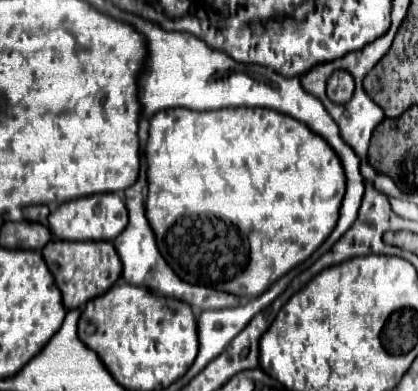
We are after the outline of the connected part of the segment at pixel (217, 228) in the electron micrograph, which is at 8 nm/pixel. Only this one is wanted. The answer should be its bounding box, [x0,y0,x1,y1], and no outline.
[147,108,347,296]

